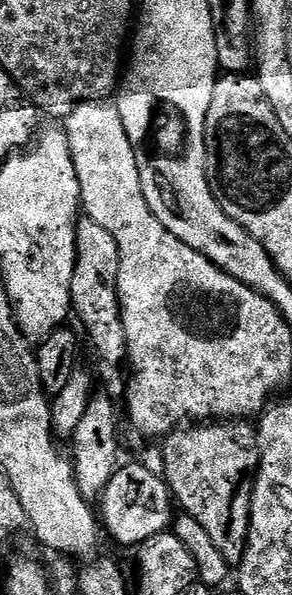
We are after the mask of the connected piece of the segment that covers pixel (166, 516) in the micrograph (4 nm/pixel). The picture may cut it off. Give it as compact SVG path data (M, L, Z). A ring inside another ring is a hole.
M144 465L117 468L116 474L104 489L103 505L103 528L105 525L109 535L120 545L139 547L146 539L165 532L174 517L174 501L168 491L168 482L159 472L151 473Z

